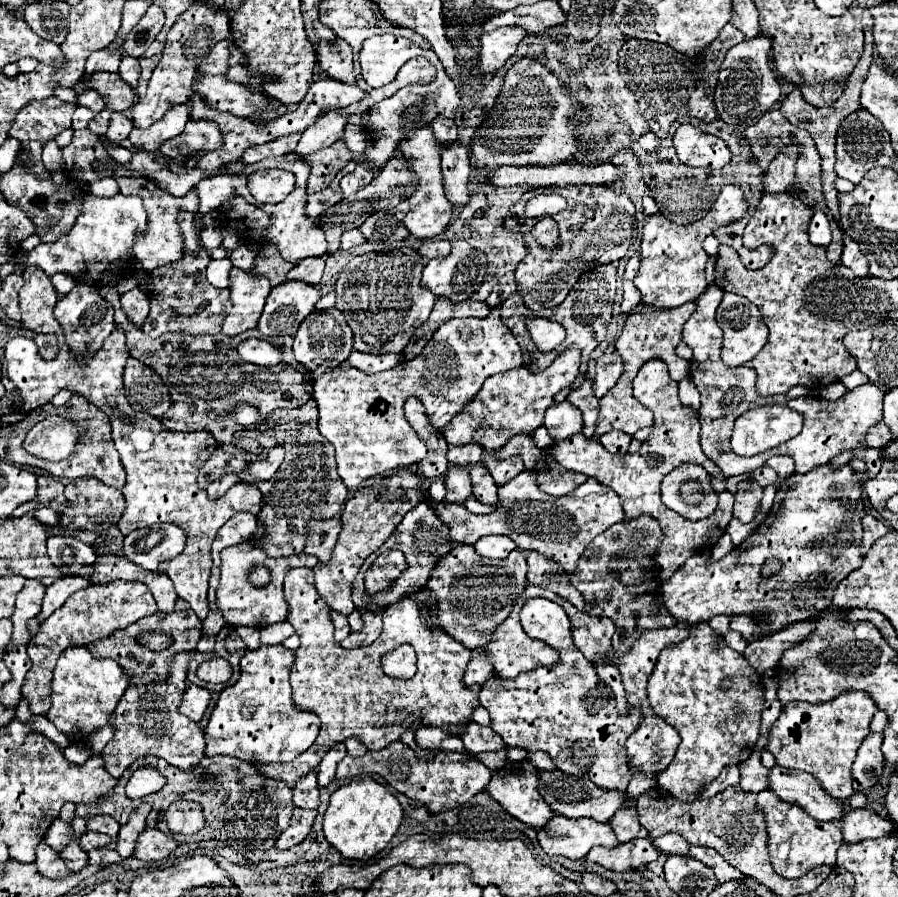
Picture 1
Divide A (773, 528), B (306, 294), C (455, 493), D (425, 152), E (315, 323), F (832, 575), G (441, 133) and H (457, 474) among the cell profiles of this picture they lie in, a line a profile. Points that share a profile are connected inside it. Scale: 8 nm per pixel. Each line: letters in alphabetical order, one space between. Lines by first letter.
A F
B
C H
D
E
G

